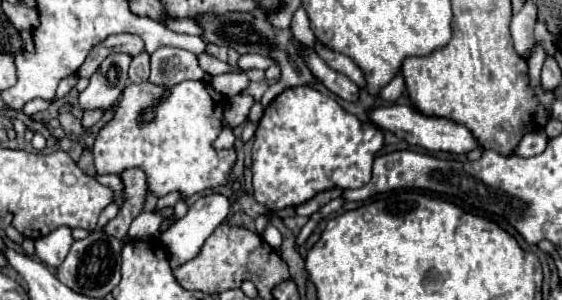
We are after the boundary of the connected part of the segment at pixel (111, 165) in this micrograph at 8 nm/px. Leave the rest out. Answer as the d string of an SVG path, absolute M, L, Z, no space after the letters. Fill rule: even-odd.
M150 81L128 85L124 89L120 105L114 109L112 119L96 135L96 141L92 147L96 171L118 175L122 169L142 167L148 175L150 193L154 193L156 197L162 197L170 191L180 191L182 197L186 199L204 189L224 185L228 179L228 173L236 161L234 149L214 151L214 147L212 147L214 139L222 131L222 115L224 115L224 107L226 107L224 101L226 101L226 97L216 93L212 89L212 85L206 81L182 81L178 85L172 85L170 89L150 83ZM146 111L154 113L154 117L150 121L144 119Z

